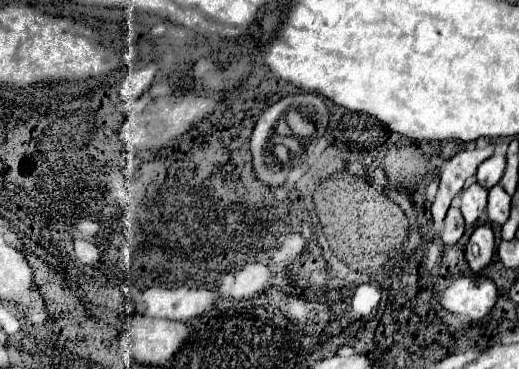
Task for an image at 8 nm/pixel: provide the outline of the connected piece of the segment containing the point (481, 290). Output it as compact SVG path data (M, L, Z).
M483 275L459 277L447 289L439 293L439 303L443 309L467 317L471 321L483 319L497 301L497 287L491 279Z

